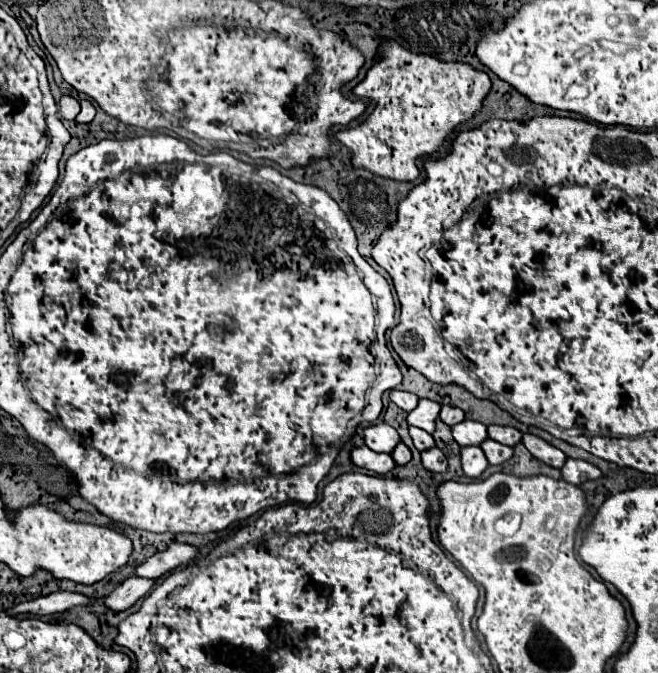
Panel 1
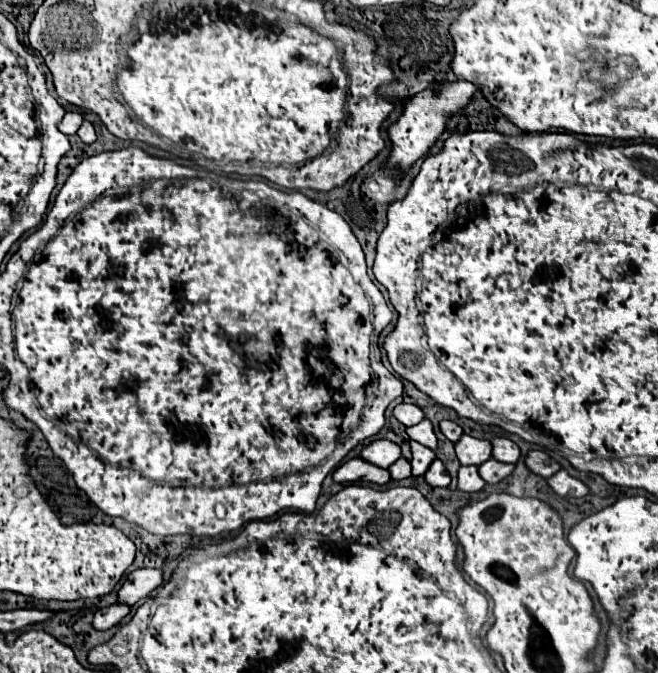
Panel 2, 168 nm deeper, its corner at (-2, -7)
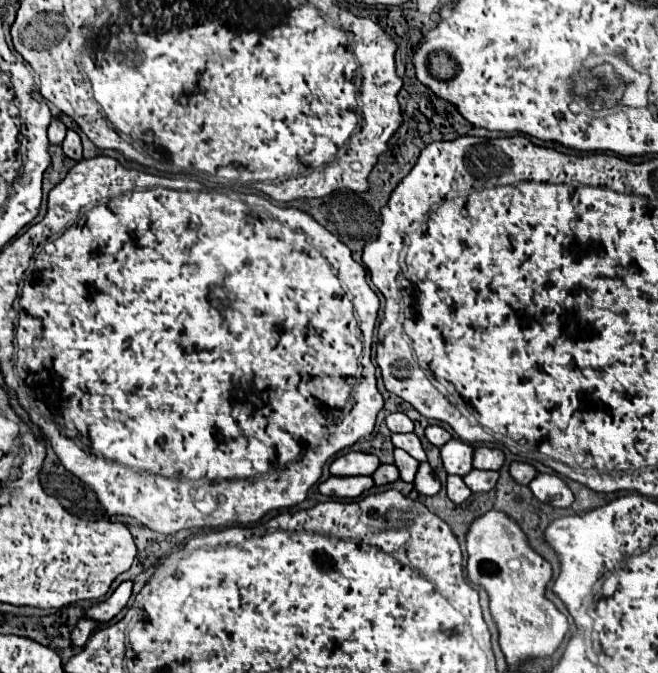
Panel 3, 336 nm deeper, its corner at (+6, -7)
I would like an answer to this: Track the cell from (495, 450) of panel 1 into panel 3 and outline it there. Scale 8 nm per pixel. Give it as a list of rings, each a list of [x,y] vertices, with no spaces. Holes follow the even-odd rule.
[[[472,469],[466,477],[464,483],[474,491],[474,493],[486,493],[490,491],[498,481],[498,471],[480,471]]]

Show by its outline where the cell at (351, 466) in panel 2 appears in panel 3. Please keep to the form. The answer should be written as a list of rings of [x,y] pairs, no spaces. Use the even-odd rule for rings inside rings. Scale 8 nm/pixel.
[[[330,477],[324,483],[320,483],[318,491],[328,497],[356,499],[372,487],[374,487],[372,477]]]

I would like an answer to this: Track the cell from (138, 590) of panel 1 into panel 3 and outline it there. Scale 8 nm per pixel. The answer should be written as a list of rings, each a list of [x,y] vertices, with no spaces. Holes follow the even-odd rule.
[[[80,619],[78,625],[76,625],[74,631],[72,631],[72,637],[70,637],[72,643],[74,643],[76,647],[84,647],[86,641],[88,641],[88,635],[90,635],[94,629],[96,629],[96,623],[94,623],[94,621]]]

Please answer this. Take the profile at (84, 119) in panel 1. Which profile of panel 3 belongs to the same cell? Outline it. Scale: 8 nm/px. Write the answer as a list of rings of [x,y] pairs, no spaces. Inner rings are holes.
[[[76,131],[66,133],[66,139],[62,143],[62,151],[66,157],[70,157],[74,161],[82,161],[82,143],[80,143],[80,137]]]

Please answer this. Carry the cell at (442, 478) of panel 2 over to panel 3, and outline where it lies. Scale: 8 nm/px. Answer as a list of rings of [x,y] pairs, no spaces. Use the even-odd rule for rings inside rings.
[[[420,463],[418,471],[416,471],[414,487],[420,495],[436,495],[440,491],[440,481],[428,463]]]

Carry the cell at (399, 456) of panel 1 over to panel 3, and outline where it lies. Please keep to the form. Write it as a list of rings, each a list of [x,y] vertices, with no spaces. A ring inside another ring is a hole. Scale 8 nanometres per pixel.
[[[380,465],[380,467],[374,471],[374,475],[372,475],[372,479],[374,479],[376,485],[394,483],[398,477],[400,477],[400,473],[398,473],[398,469],[396,469],[394,465]]]

